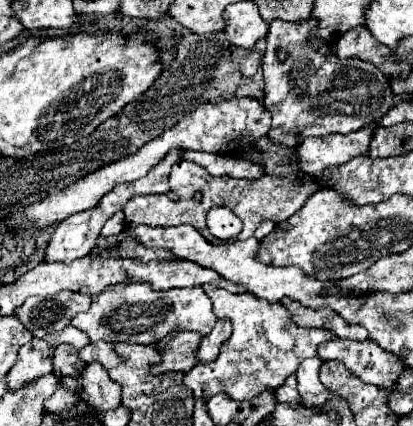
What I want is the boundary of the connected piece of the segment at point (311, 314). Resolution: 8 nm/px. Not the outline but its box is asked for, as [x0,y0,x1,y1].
[280,299,368,341]

